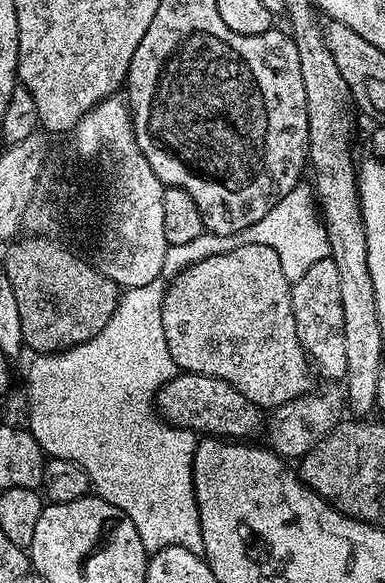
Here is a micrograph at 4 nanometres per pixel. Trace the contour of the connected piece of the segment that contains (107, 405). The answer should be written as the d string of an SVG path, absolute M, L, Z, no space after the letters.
M160 277L150 284L122 290L111 321L103 325L99 334L66 351L33 357L25 379L25 395L29 398L27 429L39 441L42 451L46 456L79 464L87 473L92 490L123 509L131 519L137 519L137 503L149 491L157 491L149 483L157 483L160 471L193 471L193 454L199 442L198 436L186 427L166 423L155 406L157 390L179 371L163 334L161 306L166 286L166 280Z

